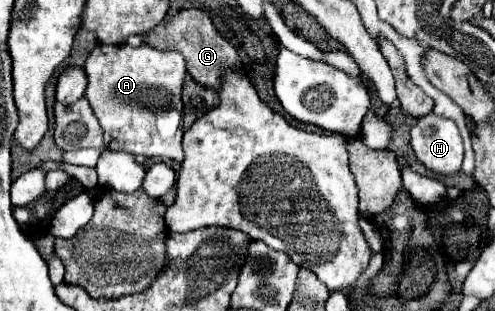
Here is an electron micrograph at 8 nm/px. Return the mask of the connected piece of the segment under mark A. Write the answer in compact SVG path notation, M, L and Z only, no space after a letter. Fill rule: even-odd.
M97 43L85 61L87 73L87 91L85 99L93 107L95 117L99 119L105 133L105 147L125 149L133 155L143 157L163 157L173 161L183 161L183 77L187 75L183 55L177 51L161 51L149 45L131 47L131 45L103 45Z

